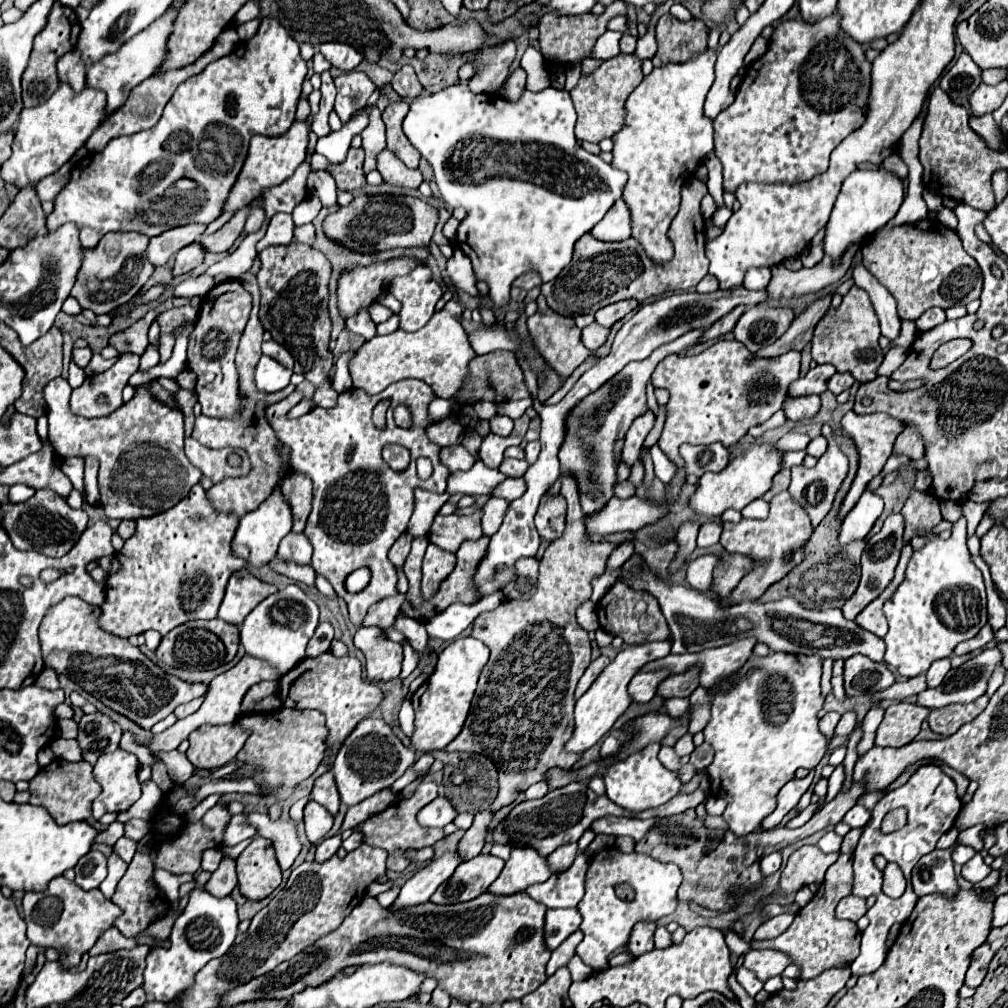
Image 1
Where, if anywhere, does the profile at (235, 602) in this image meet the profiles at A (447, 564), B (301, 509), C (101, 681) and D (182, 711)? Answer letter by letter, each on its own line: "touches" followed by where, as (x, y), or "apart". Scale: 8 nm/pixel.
A: apart
B: apart
C: apart
D: apart

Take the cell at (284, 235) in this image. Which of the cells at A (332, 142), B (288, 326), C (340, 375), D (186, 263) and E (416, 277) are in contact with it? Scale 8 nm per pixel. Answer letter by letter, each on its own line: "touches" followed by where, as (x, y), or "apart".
A: apart
B: touches (276, 245)
C: apart
D: apart
E: apart

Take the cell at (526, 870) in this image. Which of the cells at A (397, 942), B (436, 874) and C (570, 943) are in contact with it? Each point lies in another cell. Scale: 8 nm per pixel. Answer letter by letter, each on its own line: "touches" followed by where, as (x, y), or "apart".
A: touches (505, 895)
B: apart
C: apart

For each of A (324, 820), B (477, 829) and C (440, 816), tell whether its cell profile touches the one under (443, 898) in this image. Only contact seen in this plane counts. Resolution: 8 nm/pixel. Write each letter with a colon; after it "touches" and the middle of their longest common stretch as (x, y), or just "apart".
A: apart
B: touches (472, 857)
C: apart

